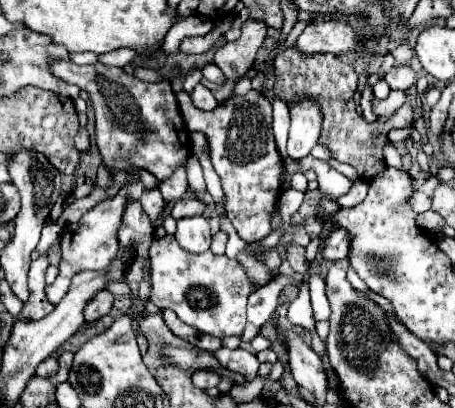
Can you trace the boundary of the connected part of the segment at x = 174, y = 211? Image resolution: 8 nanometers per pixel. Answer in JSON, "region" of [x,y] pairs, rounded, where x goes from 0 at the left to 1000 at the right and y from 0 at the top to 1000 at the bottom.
{"region":[[[398,485],[385,495],[385,505],[376,510],[376,529],[385,539],[393,534],[420,534],[420,529],[437,529],[451,520],[451,495],[437,485]]]}

